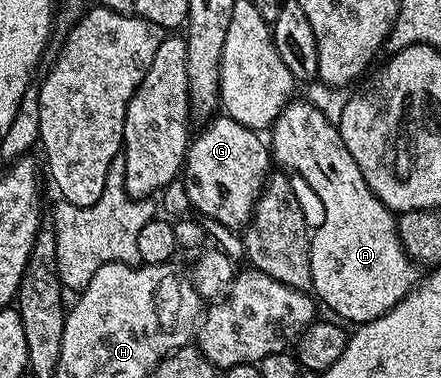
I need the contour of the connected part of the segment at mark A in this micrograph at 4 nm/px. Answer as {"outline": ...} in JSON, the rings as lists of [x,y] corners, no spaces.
{"outline":[[[292,100],[287,103],[281,115],[274,120],[271,134],[272,161],[276,165],[278,162],[282,171],[292,172],[294,175],[297,173],[309,185],[310,192],[317,197],[317,202],[325,213],[309,240],[312,293],[322,307],[325,305],[327,309],[334,310],[338,314],[334,315],[346,323],[360,324],[383,316],[391,308],[395,308],[395,304],[399,304],[399,300],[403,300],[403,296],[407,296],[419,281],[418,267],[407,256],[399,240],[394,211],[388,210],[383,200],[379,200],[375,192],[371,192],[367,180],[363,180],[363,172],[359,172],[355,156],[351,156],[351,152],[347,152],[347,144],[343,144],[340,129],[309,101]]]}

